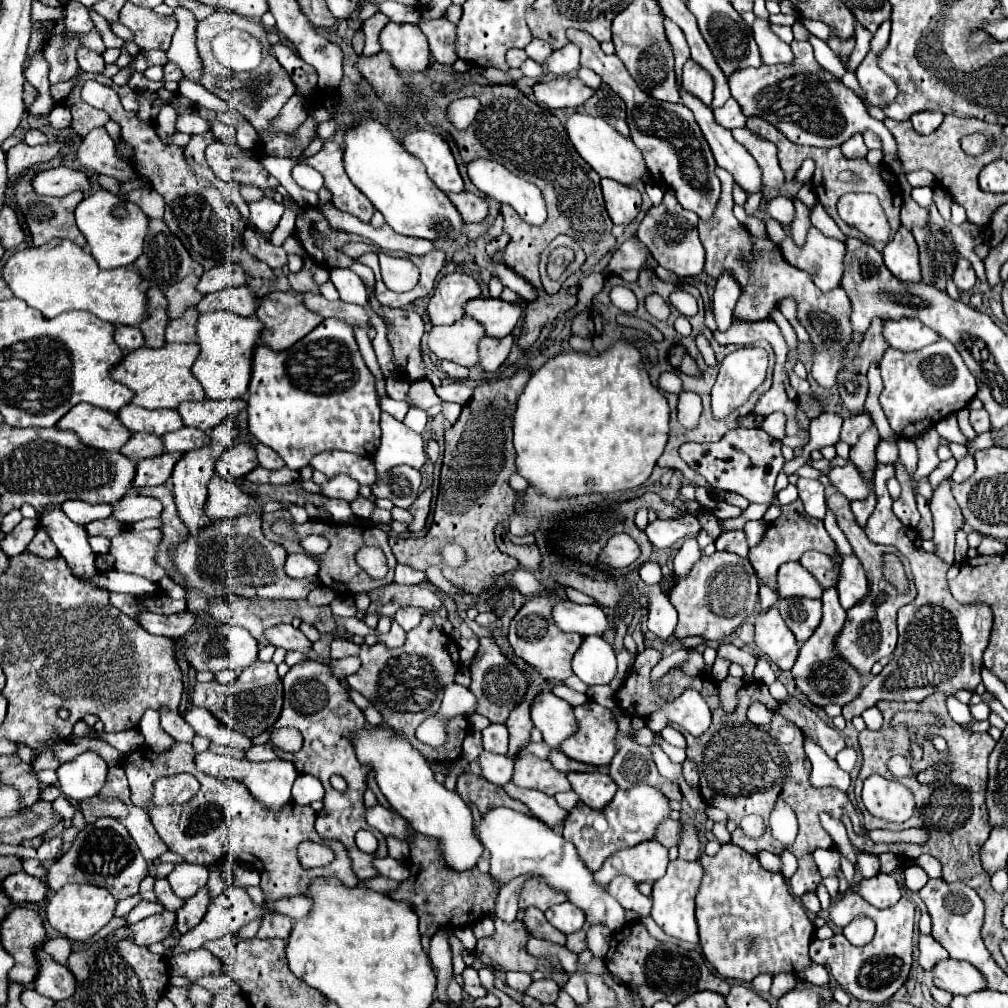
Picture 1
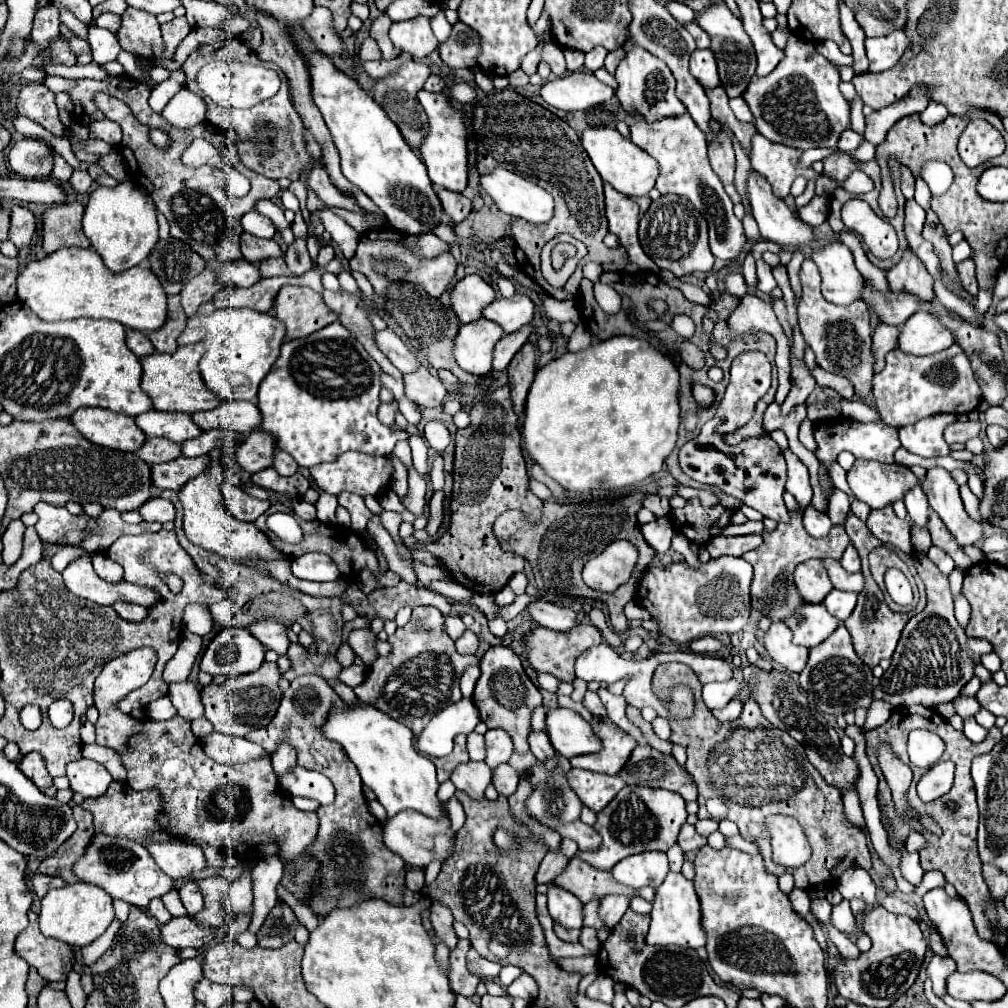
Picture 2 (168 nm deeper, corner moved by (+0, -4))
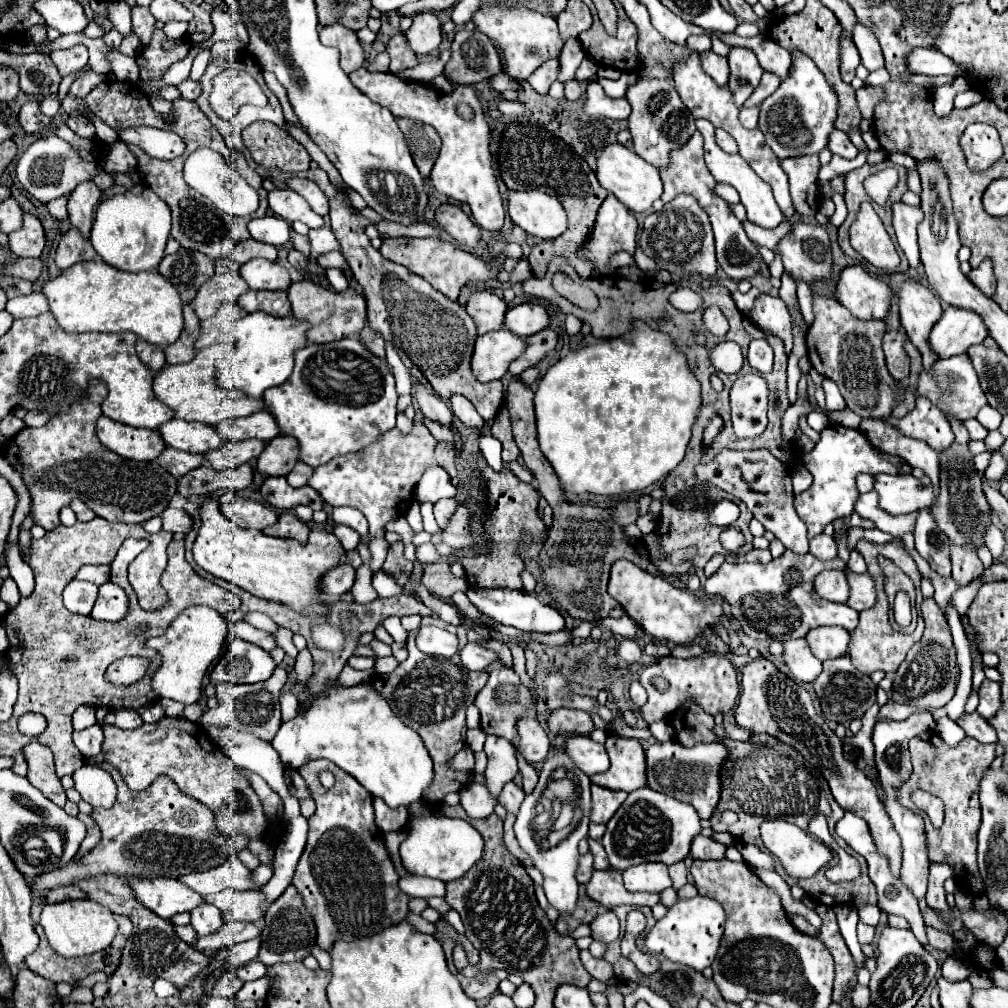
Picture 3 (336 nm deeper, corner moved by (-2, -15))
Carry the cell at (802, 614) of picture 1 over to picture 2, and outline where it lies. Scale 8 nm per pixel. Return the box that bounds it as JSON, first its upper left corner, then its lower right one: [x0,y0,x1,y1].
[784,603,840,647]

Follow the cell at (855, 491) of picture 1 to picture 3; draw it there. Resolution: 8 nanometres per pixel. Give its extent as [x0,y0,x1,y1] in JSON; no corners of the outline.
[874,474,936,516]

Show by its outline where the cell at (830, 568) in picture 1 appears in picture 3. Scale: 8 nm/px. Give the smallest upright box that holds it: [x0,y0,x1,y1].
[848,574,876,612]

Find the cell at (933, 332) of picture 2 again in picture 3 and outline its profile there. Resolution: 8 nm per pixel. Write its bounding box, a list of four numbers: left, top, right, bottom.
[930,308,988,358]

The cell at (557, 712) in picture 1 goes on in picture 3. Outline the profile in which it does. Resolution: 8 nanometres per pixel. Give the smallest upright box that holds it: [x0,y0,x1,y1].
[564,736,610,776]

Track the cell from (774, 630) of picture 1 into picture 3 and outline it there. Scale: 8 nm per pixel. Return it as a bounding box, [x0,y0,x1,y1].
[784,638,822,682]

